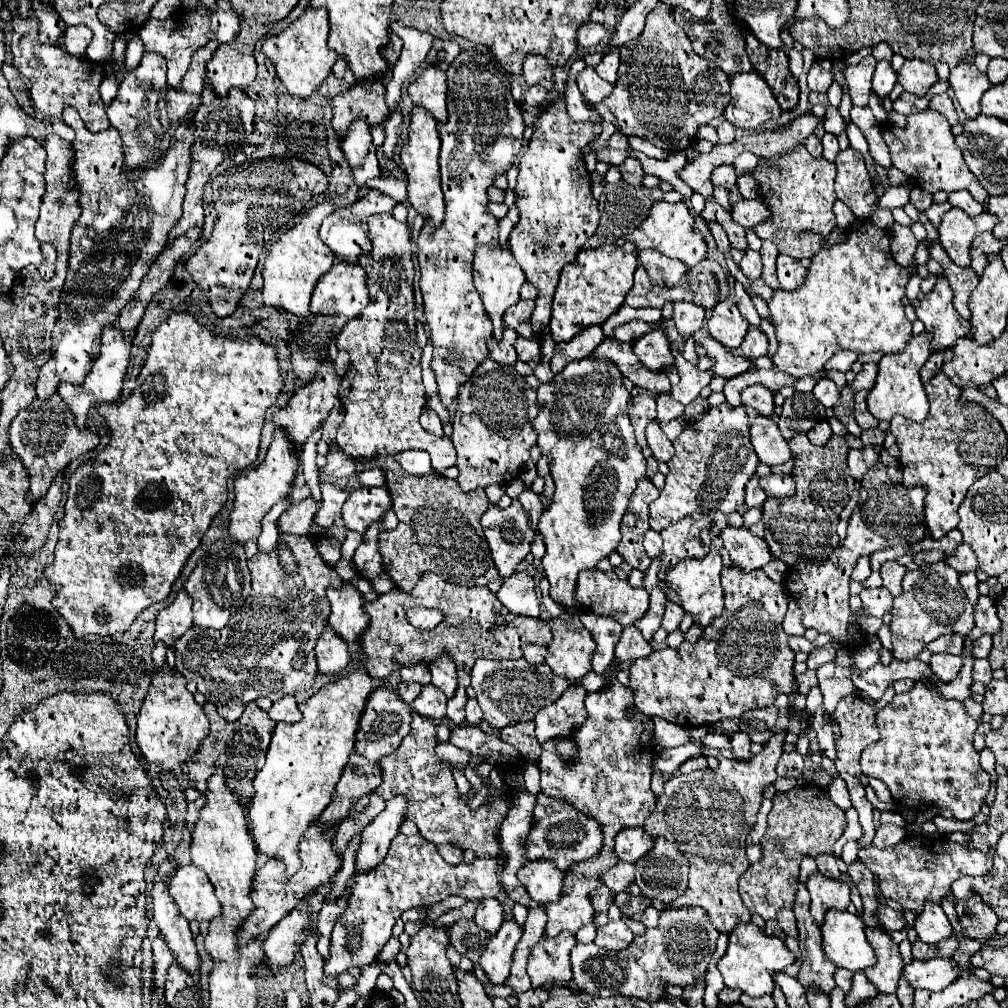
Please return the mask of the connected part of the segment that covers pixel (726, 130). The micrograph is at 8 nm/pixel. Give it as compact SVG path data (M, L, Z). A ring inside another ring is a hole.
M724 121L724 123L718 125L716 131L718 131L718 137L720 137L720 143L732 143L732 139L734 139L734 125Z

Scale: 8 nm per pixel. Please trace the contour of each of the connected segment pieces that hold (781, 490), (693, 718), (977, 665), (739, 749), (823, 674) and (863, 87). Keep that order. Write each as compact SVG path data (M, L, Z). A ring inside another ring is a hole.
M768 475L760 477L762 489L766 489L768 497L790 497L796 493L796 481L792 475Z
M722 569L722 587L726 593L726 609L720 621L712 621L694 645L684 643L678 649L654 651L650 657L636 659L630 665L630 689L634 693L634 705L646 717L662 717L668 723L690 727L712 725L724 719L736 719L750 709L770 707L776 695L794 693L794 651L788 647L788 635L782 631L782 619L786 615L788 597L780 583L766 577L764 571L742 573L740 569Z
M976 659L974 661L974 669L972 669L972 679L980 681L984 685L988 685L992 681L992 669L988 659Z
M736 733L732 737L732 753L734 753L734 759L738 761L750 761L752 753L750 753L750 739L746 733Z
M832 663L822 665L818 671L818 683L820 691L824 695L824 707L832 715L838 701L854 691L854 683L850 681L850 669L848 667L838 667Z
M868 55L858 65L852 65L852 67L844 69L846 81L850 85L850 97L852 97L854 105L860 105L860 107L868 105L874 67L876 67L876 59L872 55Z

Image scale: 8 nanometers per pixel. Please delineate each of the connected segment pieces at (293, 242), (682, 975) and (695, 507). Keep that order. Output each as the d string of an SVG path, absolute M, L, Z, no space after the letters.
M320 203L312 207L298 225L288 229L284 235L280 235L280 239L276 239L270 245L262 271L264 277L262 297L268 307L284 309L298 317L310 315L310 297L318 283L318 277L322 277L322 273L326 273L334 263L334 253L330 253L330 249L326 249L326 245L322 245L322 239L318 237L322 219L332 211L334 207L330 203Z
M678 907L660 913L660 925L656 929L646 929L644 935L634 937L632 945L624 951L610 953L596 943L578 943L572 953L572 979L574 983L592 997L638 997L654 1003L664 993L664 981L680 987L692 987L700 981L712 955L716 951L718 931L706 921L706 911L698 907Z
M728 403L710 409L700 421L686 425L674 439L676 453L668 461L670 471L666 475L666 485L660 497L650 505L650 527L654 531L662 531L670 523L692 513L722 511L730 515L744 505L744 487L758 465L748 429L746 409L730 407Z

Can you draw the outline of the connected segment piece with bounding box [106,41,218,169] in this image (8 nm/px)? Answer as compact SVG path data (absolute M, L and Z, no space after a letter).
M210 41L200 47L190 63L190 69L178 89L168 87L166 83L166 59L158 53L144 53L140 65L132 71L126 71L120 81L116 99L106 109L110 123L120 131L124 141L126 167L134 169L138 165L152 165L158 161L158 153L166 153L174 131L190 121L190 115L196 113L200 105L200 95L204 89L206 63L210 61L218 41Z

